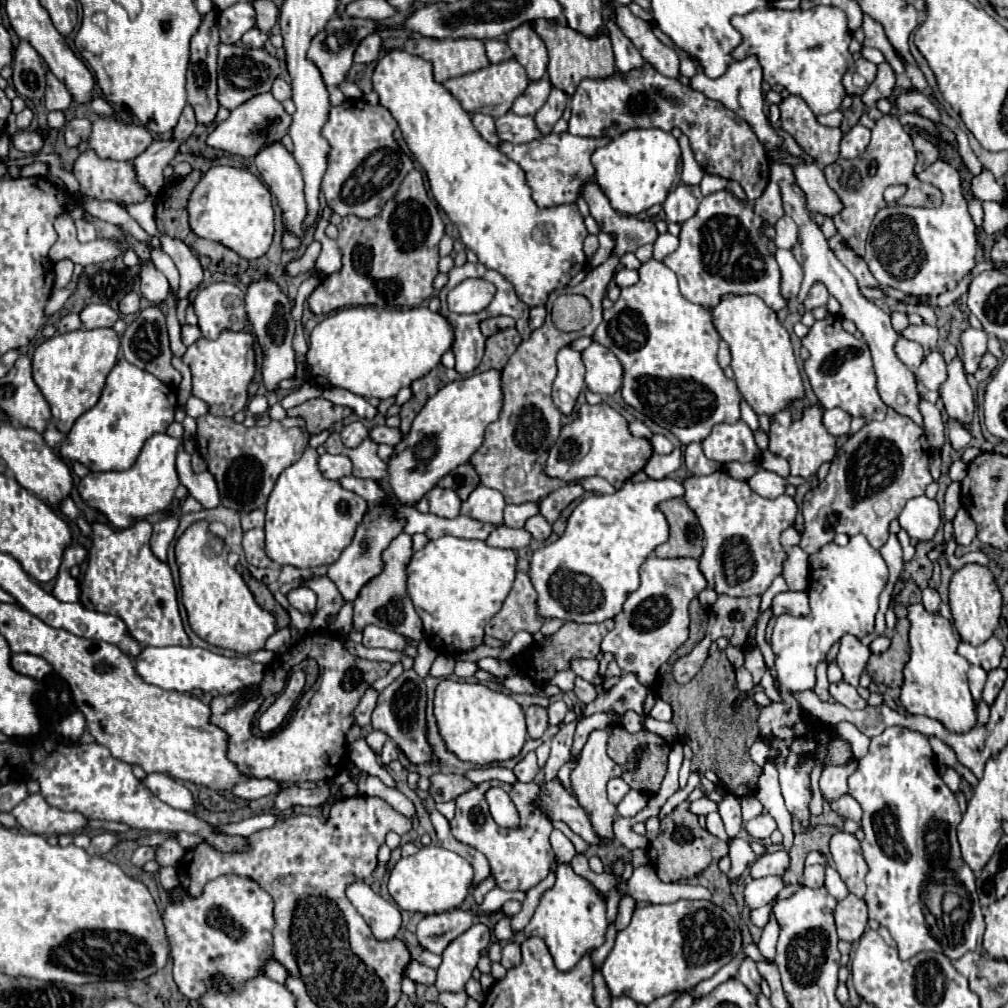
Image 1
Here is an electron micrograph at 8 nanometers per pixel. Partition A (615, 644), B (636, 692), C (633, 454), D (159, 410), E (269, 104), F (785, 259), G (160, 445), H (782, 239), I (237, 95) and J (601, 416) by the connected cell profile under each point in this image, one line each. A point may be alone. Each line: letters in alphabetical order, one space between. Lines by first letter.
A
B
C J
D
E
F
G
H
I

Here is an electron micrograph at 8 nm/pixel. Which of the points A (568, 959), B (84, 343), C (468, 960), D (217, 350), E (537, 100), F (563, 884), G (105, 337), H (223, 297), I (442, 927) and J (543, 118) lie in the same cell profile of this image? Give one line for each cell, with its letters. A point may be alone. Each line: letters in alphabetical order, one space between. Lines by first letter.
A F
B G
C
D
E
H
I
J

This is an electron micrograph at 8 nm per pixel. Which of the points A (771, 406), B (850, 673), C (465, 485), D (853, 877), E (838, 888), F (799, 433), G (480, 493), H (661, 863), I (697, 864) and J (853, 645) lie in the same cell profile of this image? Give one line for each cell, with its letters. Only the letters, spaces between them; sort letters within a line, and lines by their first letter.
A
B J
C
D
E
F
G
H I

